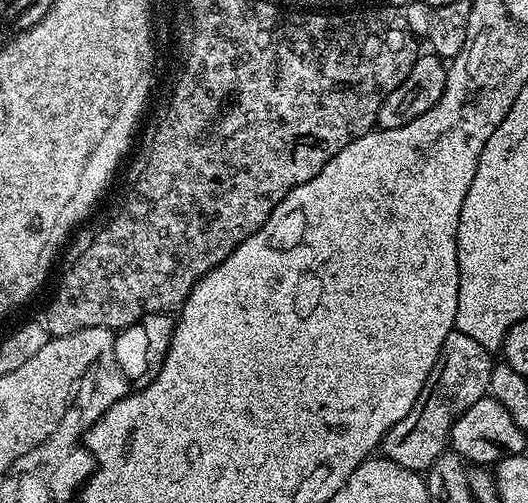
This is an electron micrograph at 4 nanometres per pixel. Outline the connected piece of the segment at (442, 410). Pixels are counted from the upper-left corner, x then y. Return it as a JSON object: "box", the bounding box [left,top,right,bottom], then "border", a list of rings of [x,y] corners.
{"box":[381,331,493,472],"border":[[[451,331],[441,345],[441,353],[409,413],[387,431],[381,444],[382,458],[410,471],[426,472],[439,455],[448,450],[451,430],[461,413],[490,392],[489,377],[493,366],[492,352],[477,345],[473,337]]]}

